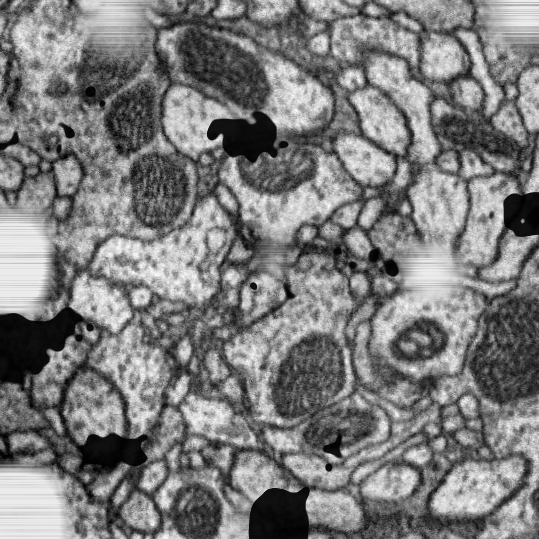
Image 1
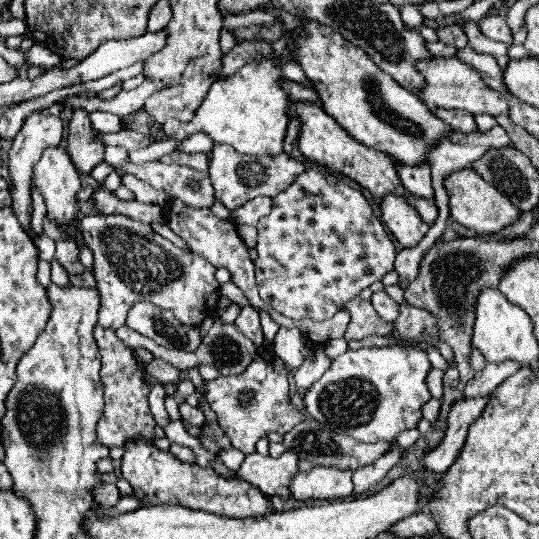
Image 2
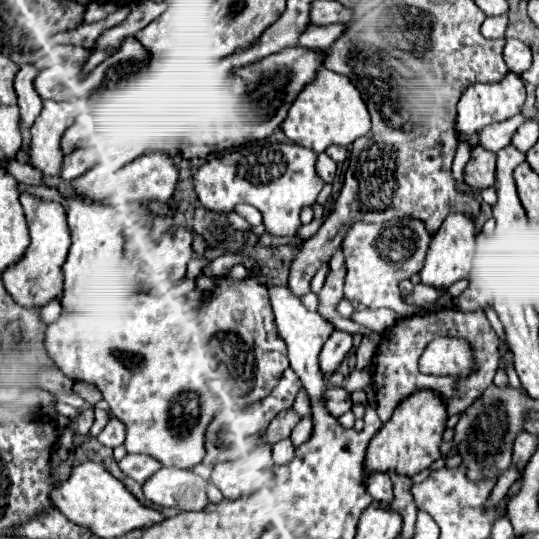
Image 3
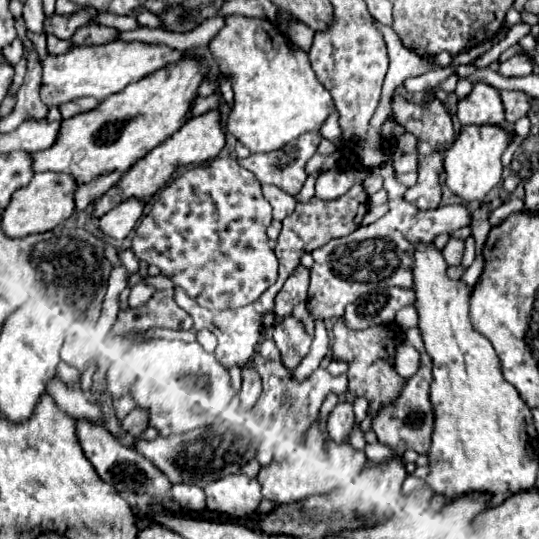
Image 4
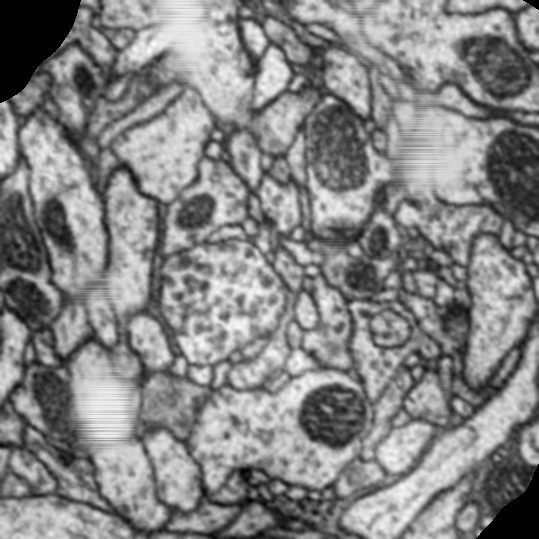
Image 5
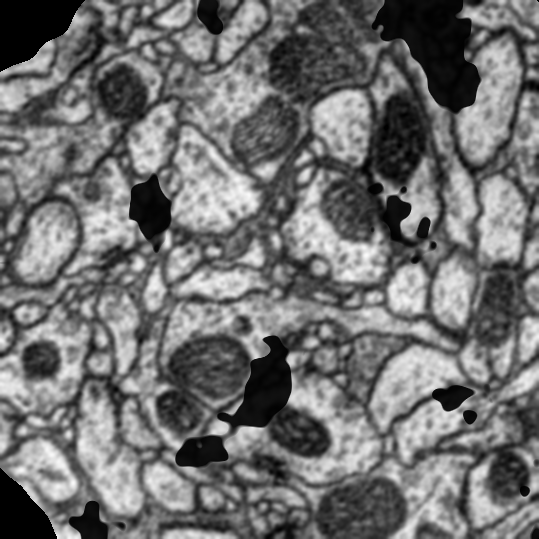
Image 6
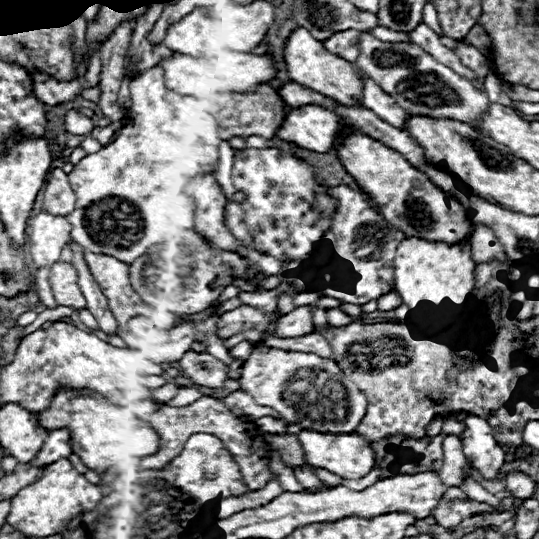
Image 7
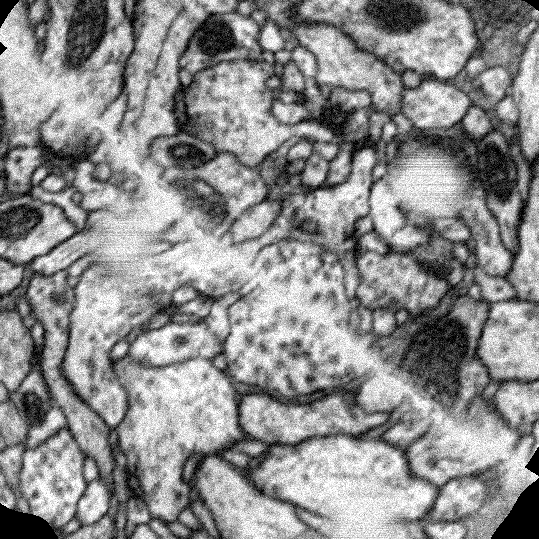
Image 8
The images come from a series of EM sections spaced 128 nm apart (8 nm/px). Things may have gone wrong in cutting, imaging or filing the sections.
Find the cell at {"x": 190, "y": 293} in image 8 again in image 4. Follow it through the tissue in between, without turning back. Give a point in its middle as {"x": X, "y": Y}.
{"x": 331, "y": 185}

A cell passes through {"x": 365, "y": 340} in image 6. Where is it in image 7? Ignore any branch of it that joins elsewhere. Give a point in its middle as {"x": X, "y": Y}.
{"x": 258, "y": 112}

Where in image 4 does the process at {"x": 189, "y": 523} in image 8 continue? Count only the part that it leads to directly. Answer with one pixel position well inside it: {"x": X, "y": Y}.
{"x": 148, "y": 20}

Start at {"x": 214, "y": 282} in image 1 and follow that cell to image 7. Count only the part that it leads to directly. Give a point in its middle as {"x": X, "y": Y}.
{"x": 305, "y": 390}

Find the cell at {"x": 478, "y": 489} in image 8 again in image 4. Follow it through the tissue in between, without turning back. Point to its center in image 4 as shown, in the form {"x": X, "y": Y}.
{"x": 9, "y": 173}

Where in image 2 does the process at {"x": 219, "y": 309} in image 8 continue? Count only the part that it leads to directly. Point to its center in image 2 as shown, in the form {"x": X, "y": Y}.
{"x": 250, "y": 214}

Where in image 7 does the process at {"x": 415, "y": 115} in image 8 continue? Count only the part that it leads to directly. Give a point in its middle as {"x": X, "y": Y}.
{"x": 48, "y": 235}

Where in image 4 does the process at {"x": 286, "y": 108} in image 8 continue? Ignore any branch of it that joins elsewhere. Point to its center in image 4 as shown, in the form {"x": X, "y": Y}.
{"x": 283, "y": 413}

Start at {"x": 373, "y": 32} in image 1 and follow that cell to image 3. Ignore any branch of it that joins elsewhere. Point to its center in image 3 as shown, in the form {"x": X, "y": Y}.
{"x": 85, "y": 38}

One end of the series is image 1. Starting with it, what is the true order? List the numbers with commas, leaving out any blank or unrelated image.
1, 6, 3, 7, 5, 2, 4, 8

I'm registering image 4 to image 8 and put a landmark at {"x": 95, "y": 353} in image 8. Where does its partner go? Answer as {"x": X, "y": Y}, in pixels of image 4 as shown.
{"x": 350, "y": 89}

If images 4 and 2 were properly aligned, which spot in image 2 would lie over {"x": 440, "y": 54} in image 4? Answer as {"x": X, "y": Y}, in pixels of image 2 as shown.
{"x": 90, "y": 62}

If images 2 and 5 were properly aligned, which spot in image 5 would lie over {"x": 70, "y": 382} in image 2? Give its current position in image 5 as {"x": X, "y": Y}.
{"x": 475, "y": 171}

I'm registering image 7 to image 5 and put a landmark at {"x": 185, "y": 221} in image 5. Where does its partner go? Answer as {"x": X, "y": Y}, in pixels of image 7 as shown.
{"x": 370, "y": 234}

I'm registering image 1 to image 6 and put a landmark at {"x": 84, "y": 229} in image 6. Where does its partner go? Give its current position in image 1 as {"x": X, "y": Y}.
{"x": 122, "y": 389}

